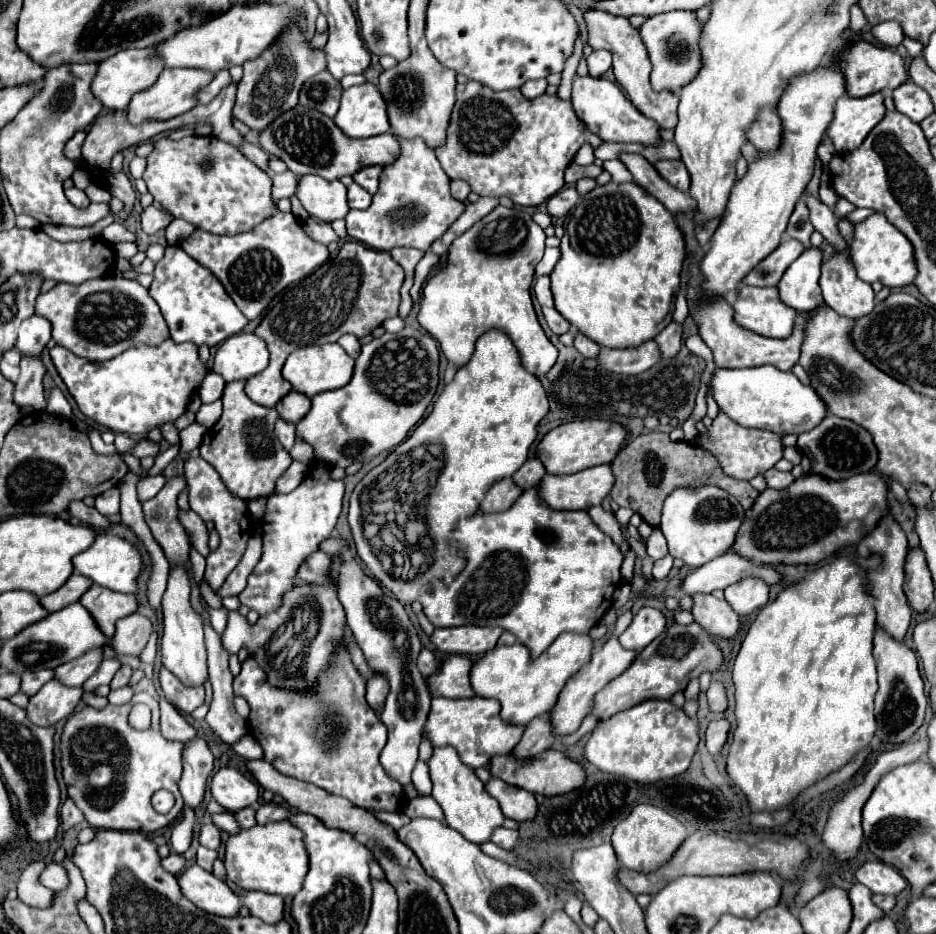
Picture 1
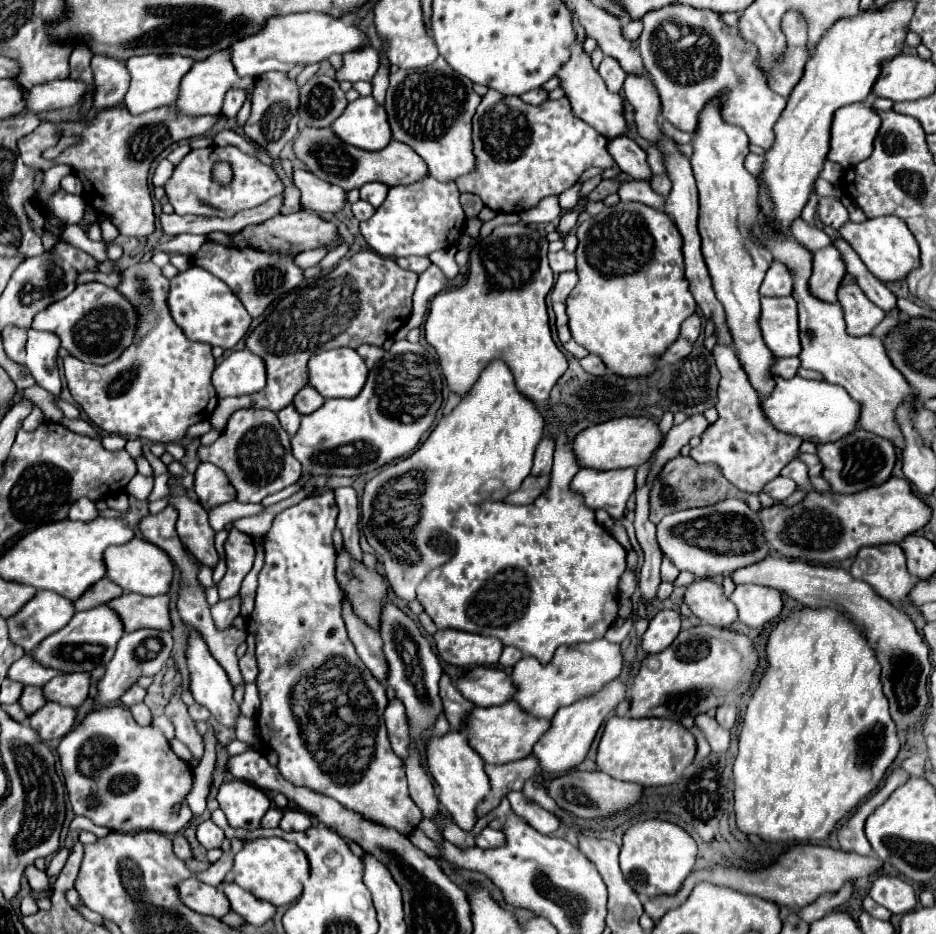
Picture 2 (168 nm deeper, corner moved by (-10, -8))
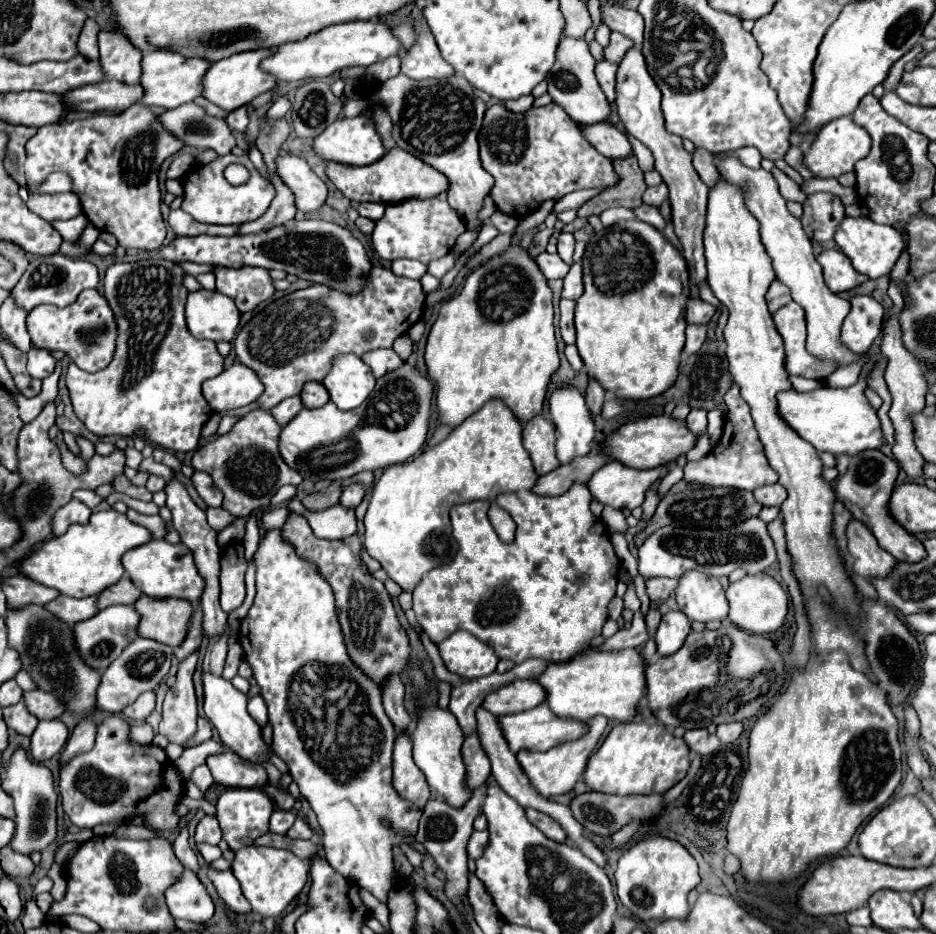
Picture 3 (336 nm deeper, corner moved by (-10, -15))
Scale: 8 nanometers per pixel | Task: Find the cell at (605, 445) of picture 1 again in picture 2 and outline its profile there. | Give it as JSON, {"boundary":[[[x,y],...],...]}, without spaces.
{"boundary":[[[624,416],[624,418],[614,418],[596,426],[586,428],[580,432],[574,440],[574,452],[578,456],[578,462],[586,468],[596,468],[596,470],[612,470],[612,468],[630,468],[630,466],[640,466],[648,462],[654,452],[662,444],[662,432],[658,428],[658,422],[652,418],[644,416]]]}

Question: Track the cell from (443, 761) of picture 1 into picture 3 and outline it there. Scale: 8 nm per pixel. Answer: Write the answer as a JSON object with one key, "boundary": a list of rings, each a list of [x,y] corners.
{"boundary":[[[440,707],[420,709],[418,717],[420,717],[418,725],[412,731],[414,763],[424,773],[430,789],[434,789],[448,805],[460,809],[472,795],[472,789],[468,789],[468,785],[466,785],[466,765],[464,765],[462,751],[460,751],[464,733],[462,733],[456,717],[450,711],[442,711]]]}

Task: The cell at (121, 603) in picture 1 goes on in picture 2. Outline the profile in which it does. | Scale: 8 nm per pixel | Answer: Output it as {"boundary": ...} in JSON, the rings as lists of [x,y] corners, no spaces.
{"boundary":[[[122,594],[120,598],[108,602],[124,624],[126,632],[134,632],[140,628],[154,630],[172,630],[170,620],[170,596],[140,596],[140,594]]]}

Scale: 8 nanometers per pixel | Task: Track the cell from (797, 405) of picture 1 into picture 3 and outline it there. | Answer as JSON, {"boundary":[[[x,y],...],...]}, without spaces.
{"boundary":[[[875,353],[870,361],[861,370],[858,383],[846,389],[834,389],[828,385],[822,385],[808,393],[798,393],[796,389],[788,389],[778,393],[778,413],[780,417],[804,439],[808,441],[816,451],[828,451],[832,455],[848,453],[856,455],[864,449],[878,449],[884,445],[884,435],[880,427],[880,419],[876,411],[872,409],[870,401],[864,395],[867,375],[872,366],[880,358],[881,353]]]}

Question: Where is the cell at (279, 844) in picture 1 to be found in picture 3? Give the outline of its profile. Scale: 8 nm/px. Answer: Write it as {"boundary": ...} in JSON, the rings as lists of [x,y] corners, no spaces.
{"boundary":[[[244,847],[236,851],[232,873],[242,885],[242,893],[256,913],[262,917],[278,917],[292,903],[292,899],[304,889],[308,881],[308,865],[288,849],[274,847]]]}

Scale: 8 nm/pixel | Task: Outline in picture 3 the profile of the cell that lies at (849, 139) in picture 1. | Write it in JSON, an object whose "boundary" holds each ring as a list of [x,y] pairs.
{"boundary":[[[838,117],[836,121],[826,123],[818,131],[816,139],[810,143],[808,151],[804,153],[804,163],[810,171],[814,171],[816,177],[840,177],[842,173],[854,171],[856,161],[868,157],[870,143],[872,143],[872,139],[870,139],[868,131],[864,131],[864,127],[856,125],[852,121],[852,117]]]}

